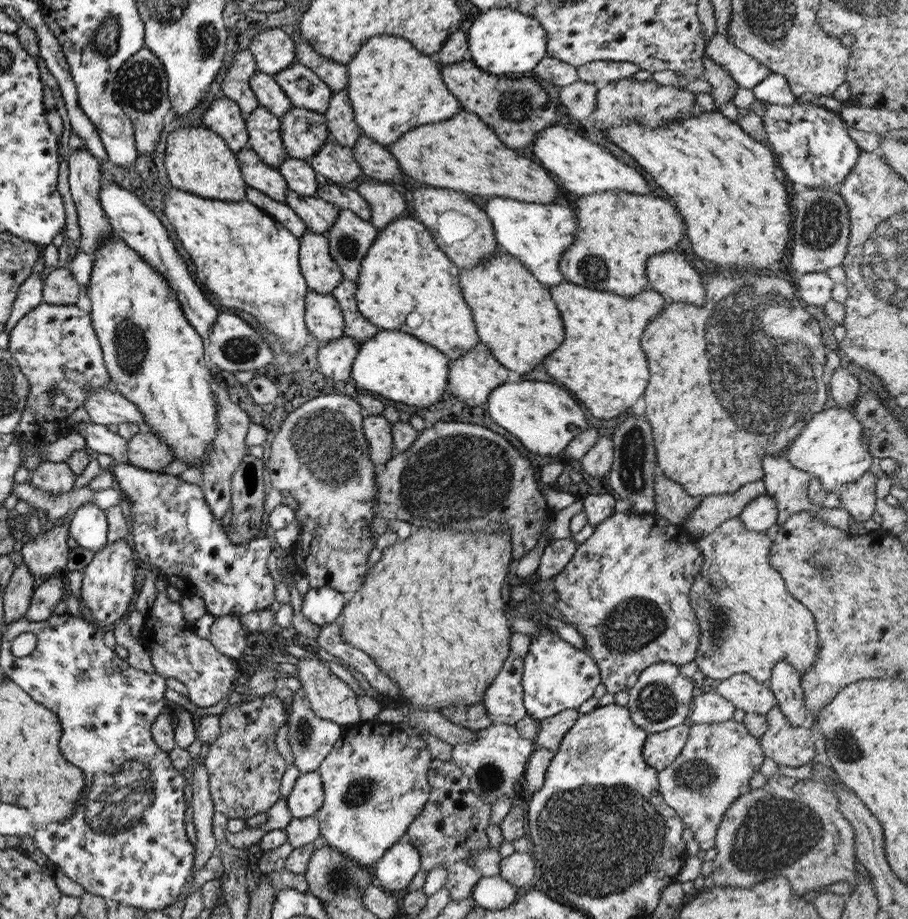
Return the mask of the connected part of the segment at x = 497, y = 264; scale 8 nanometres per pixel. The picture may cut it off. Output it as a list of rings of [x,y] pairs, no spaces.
[[[497,248],[488,259],[458,273],[458,283],[465,304],[472,312],[478,340],[485,343],[493,358],[508,371],[529,372],[563,340],[563,324],[550,292],[511,255]]]

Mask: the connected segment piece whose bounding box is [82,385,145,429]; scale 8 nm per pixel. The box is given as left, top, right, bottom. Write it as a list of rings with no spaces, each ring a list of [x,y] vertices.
[[[102,386],[86,398],[84,406],[89,415],[90,422],[107,424],[137,424],[144,429],[145,419],[138,408],[123,398],[112,386]]]

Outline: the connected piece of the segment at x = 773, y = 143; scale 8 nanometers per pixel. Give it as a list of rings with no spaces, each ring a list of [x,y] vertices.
[[[801,98],[791,106],[765,102],[760,116],[772,154],[792,184],[801,184],[806,188],[836,188],[853,168],[861,152],[847,135],[841,118],[811,103],[807,98]]]

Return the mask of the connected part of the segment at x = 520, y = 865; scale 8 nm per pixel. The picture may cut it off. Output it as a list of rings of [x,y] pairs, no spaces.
[[[529,845],[525,852],[515,852],[500,859],[499,875],[514,887],[528,889],[530,880],[535,874],[533,846]]]

